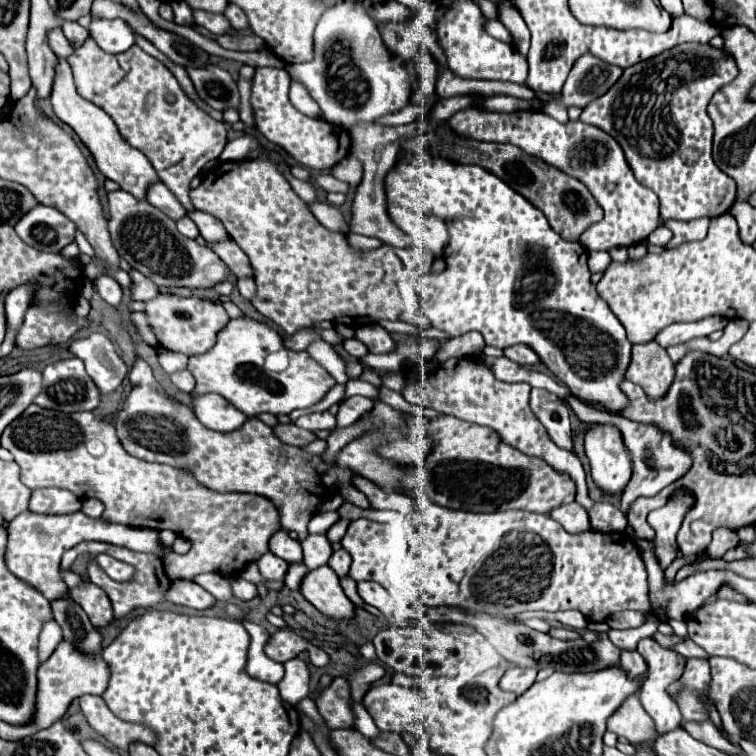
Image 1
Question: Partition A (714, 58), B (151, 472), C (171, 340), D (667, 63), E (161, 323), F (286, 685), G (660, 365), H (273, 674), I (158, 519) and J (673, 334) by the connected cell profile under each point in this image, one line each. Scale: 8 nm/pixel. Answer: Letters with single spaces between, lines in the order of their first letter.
A D
B I
C E
F
G
H
J

